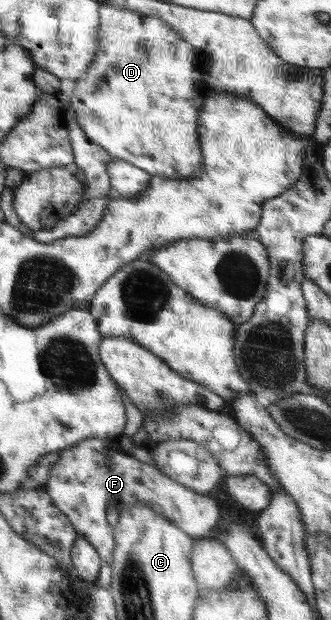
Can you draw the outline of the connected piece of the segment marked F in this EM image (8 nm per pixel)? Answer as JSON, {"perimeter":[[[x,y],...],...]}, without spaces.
{"perimeter":[[[87,438],[72,448],[59,451],[59,460],[51,467],[46,483],[47,494],[73,524],[77,535],[83,534],[101,558],[113,565],[114,528],[107,522],[107,509],[131,509],[135,505],[151,507],[181,531],[193,537],[207,535],[219,525],[219,507],[207,495],[193,493],[149,463],[115,451],[110,439]]]}

